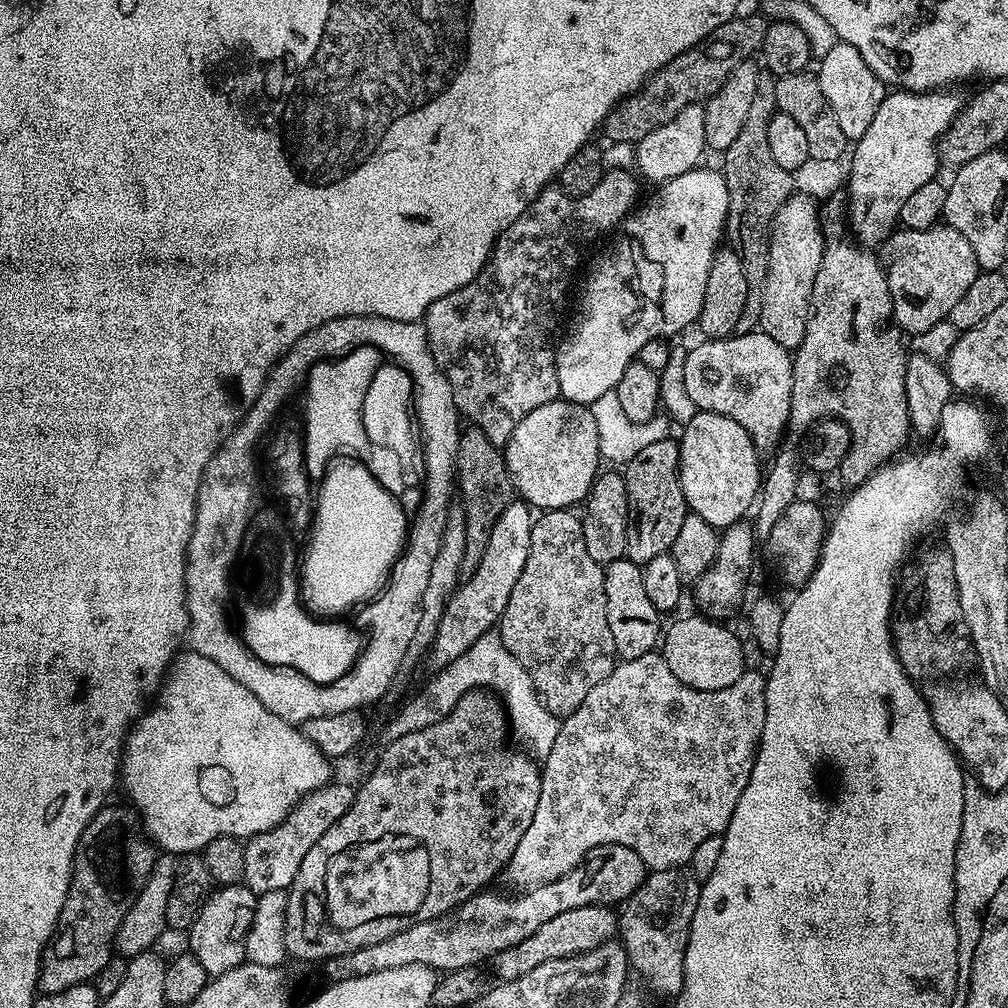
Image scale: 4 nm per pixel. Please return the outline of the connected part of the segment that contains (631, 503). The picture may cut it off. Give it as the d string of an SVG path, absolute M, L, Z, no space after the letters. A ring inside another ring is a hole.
M667 438L643 447L623 465L622 475L626 482L628 499L628 529L624 554L627 559L642 566L650 562L650 558L658 558L658 554L672 551L674 538L678 538L678 530L690 514L688 503L682 494L679 443Z

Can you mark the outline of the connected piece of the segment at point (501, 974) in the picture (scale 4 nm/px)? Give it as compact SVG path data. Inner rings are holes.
M591 904L578 906L574 910L566 910L550 918L550 922L542 922L541 928L534 930L530 938L518 942L518 946L510 946L510 950L502 950L490 961L491 971L496 971L495 979L503 982L522 978L522 974L530 974L534 966L542 966L542 962L550 962L554 958L570 958L578 954L586 954L613 939L618 932L618 912L607 904Z

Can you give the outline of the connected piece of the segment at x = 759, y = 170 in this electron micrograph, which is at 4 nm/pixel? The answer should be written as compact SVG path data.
M767 70L757 71L754 99L746 114L742 130L738 138L734 138L734 142L730 142L730 146L722 154L722 160L724 160L722 171L730 198L728 215L733 221L737 220L740 223L738 251L742 270L746 270L746 286L748 287L746 306L742 310L742 318L738 318L735 331L737 336L759 329L766 274L770 266L768 238L772 219L775 218L779 208L794 195L793 173L782 170L782 166L778 166L778 162L774 162L774 157L770 155L768 126L770 126L770 118L774 118L777 110L776 77Z

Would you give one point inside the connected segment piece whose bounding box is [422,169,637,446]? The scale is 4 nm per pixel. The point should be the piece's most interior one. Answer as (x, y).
(492, 339)

